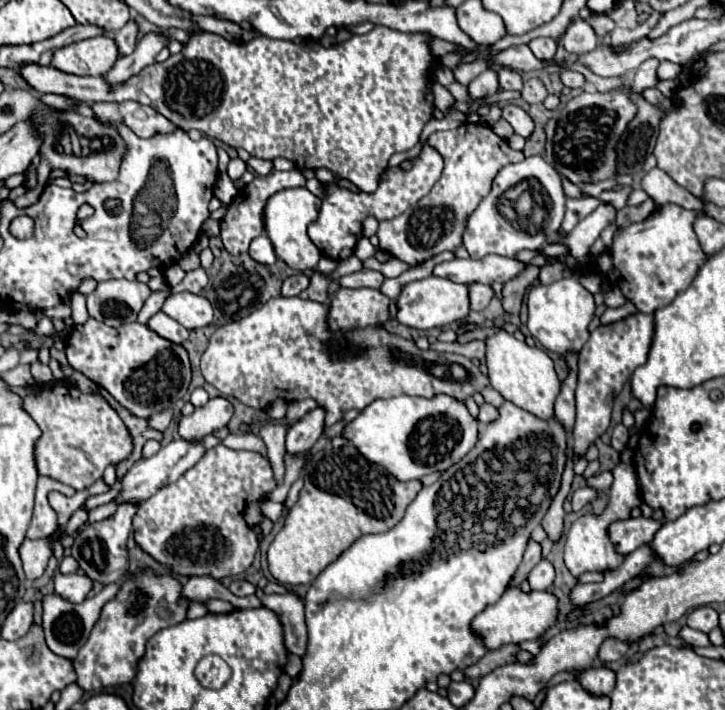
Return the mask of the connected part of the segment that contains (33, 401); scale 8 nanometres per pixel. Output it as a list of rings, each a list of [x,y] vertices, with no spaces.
[[[71,382],[35,384],[29,388],[9,386],[9,392],[21,398],[21,408],[41,428],[41,438],[35,442],[35,466],[41,476],[85,490],[103,478],[109,464],[115,466],[131,456],[133,436],[117,410],[99,392],[87,394]]]

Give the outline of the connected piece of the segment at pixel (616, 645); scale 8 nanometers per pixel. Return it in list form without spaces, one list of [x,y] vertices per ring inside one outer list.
[[[607,638],[599,648],[599,658],[601,658],[601,662],[609,664],[609,662],[615,662],[621,656],[625,656],[629,648],[631,648],[629,642],[621,642],[617,638]]]

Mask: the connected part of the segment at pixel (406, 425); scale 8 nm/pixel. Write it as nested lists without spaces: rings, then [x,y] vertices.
[[[437,394],[433,398],[421,398],[421,396],[395,396],[395,398],[377,398],[375,402],[367,404],[355,420],[345,424],[341,436],[347,438],[359,454],[363,454],[369,462],[375,462],[383,466],[391,476],[395,476],[401,482],[407,480],[421,480],[427,474],[443,472],[457,464],[477,442],[477,430],[479,422],[473,418],[465,406],[465,402],[451,398],[447,394]]]

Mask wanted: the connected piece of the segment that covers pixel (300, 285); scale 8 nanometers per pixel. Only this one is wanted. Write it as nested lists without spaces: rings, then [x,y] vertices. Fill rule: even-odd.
[[[297,274],[297,276],[289,276],[283,282],[283,296],[299,296],[299,292],[303,292],[309,286],[309,276],[305,274]]]

